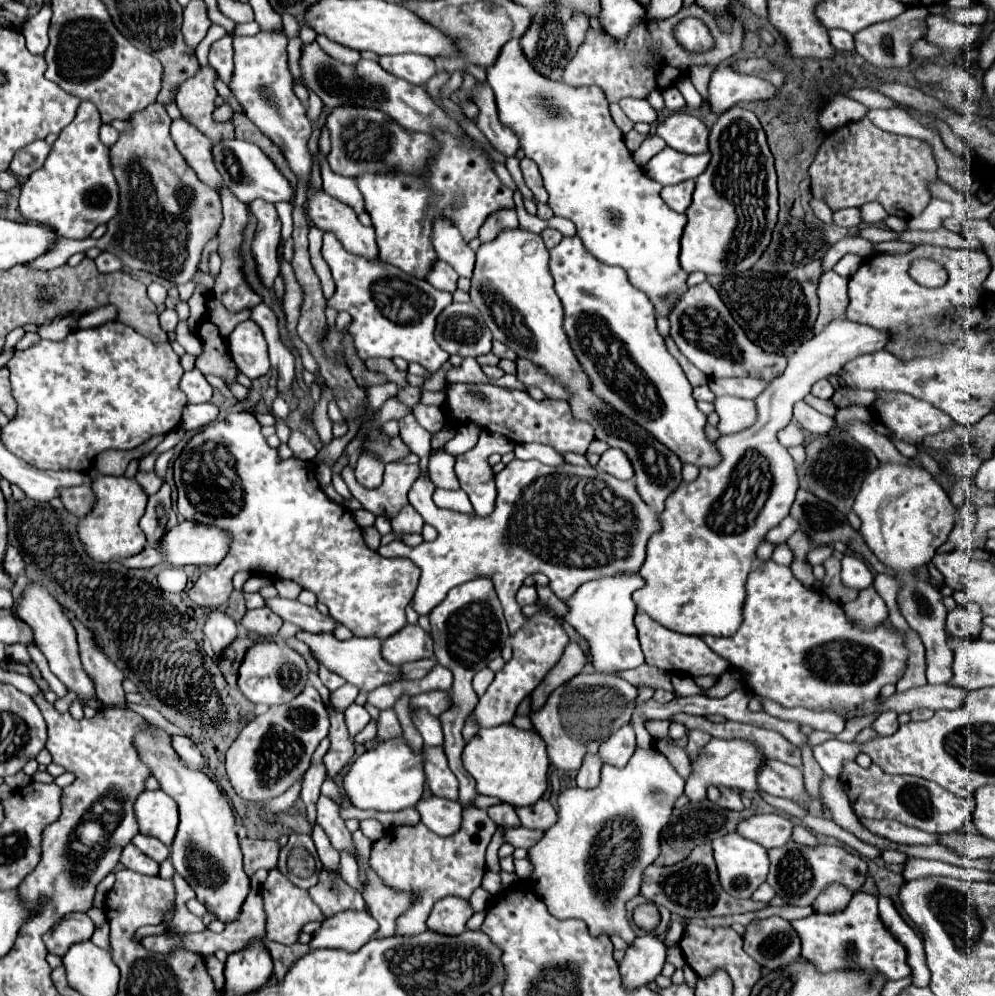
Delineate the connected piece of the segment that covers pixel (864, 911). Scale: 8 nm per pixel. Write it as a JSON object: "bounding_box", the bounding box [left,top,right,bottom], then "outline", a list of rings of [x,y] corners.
{"bounding_box":[791,894,911,980],"outline":[[[855,894],[849,906],[835,914],[811,914],[791,922],[801,938],[801,956],[811,962],[821,974],[835,970],[863,970],[885,980],[901,980],[911,974],[907,950],[889,934],[877,914],[877,898],[871,894]]]}

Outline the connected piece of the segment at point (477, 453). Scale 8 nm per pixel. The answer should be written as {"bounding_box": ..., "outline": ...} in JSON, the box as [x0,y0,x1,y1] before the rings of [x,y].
{"bounding_box":[455,432,513,516],"outline":[[[481,432],[475,448],[455,458],[455,474],[461,490],[469,496],[479,516],[489,516],[495,506],[495,474],[487,462],[492,453],[511,452],[513,442],[507,442],[501,434]]]}

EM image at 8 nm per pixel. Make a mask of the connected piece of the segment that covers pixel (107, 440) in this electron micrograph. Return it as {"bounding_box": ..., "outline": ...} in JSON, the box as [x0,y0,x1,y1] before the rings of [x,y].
{"bounding_box":[1,320,187,472],"outline":[[[115,320],[113,322],[105,322],[101,326],[95,326],[95,328],[79,328],[79,330],[71,332],[63,342],[41,340],[37,346],[31,346],[27,350],[15,350],[15,354],[9,360],[7,366],[11,370],[11,394],[13,394],[13,400],[17,402],[17,412],[9,420],[9,424],[1,428],[1,442],[5,444],[5,448],[9,452],[13,452],[15,456],[25,460],[27,464],[33,464],[33,466],[37,466],[41,470],[77,470],[77,472],[87,472],[93,466],[97,454],[101,454],[103,450],[109,450],[109,448],[129,450],[129,448],[135,448],[135,446],[143,444],[153,434],[161,434],[161,432],[173,430],[179,424],[179,420],[181,420],[183,406],[187,404],[187,396],[179,388],[181,376],[183,376],[183,368],[179,364],[179,356],[171,348],[171,344],[163,342],[163,344],[155,346],[151,340],[143,338],[141,334],[137,334],[135,330],[131,330],[125,324],[119,326],[119,322],[115,322]]]}

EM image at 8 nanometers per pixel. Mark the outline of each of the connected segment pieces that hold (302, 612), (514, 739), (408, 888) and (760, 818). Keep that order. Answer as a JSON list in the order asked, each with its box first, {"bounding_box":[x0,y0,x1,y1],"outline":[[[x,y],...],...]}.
[{"bounding_box":[267,596,337,632],"outline":[[[277,596],[273,600],[267,600],[267,606],[271,606],[271,610],[275,610],[275,614],[279,614],[285,622],[293,622],[307,632],[333,632],[337,624],[331,616],[323,616],[317,608],[305,606],[299,600],[287,600]]]},{"bounding_box":[463,724,549,806],"outline":[[[513,724],[479,730],[463,750],[463,766],[477,780],[477,792],[497,796],[513,806],[537,802],[547,788],[549,758],[545,740],[537,730],[521,730]]]},{"bounding_box":[371,808,495,936],"outline":[[[467,808],[463,812],[463,826],[459,832],[455,832],[453,836],[439,836],[435,832],[431,832],[427,826],[417,824],[417,826],[397,826],[385,832],[383,838],[379,838],[377,842],[373,842],[371,848],[371,868],[373,872],[383,878],[385,886],[389,886],[395,892],[405,892],[413,896],[411,906],[397,918],[397,936],[415,936],[421,934],[425,930],[425,920],[433,908],[433,904],[445,896],[457,896],[463,900],[469,900],[473,890],[479,888],[481,878],[485,874],[485,850],[491,842],[491,836],[495,832],[495,822],[489,818],[487,810],[481,808]]]},{"bounding_box":[735,814,793,848],"outline":[[[755,814],[737,824],[735,832],[747,840],[761,844],[763,848],[783,846],[791,838],[793,822],[779,814]]]}]

